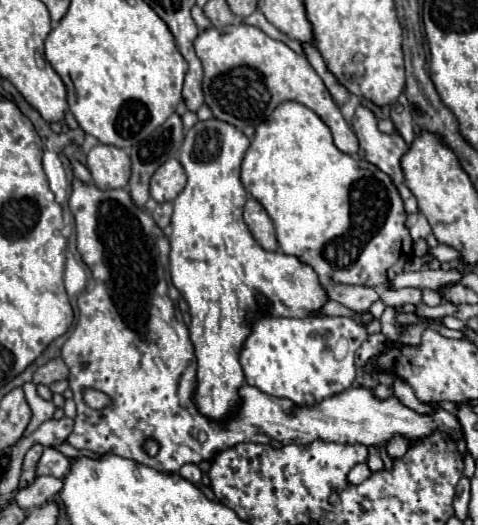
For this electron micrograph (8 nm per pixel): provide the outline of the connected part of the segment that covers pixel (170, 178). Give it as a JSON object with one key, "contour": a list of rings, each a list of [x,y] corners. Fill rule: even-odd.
{"contour":[[[171,158],[165,164],[157,168],[157,172],[151,178],[151,198],[155,202],[171,202],[177,198],[177,194],[183,190],[187,182],[185,170],[179,164],[179,160]]]}

